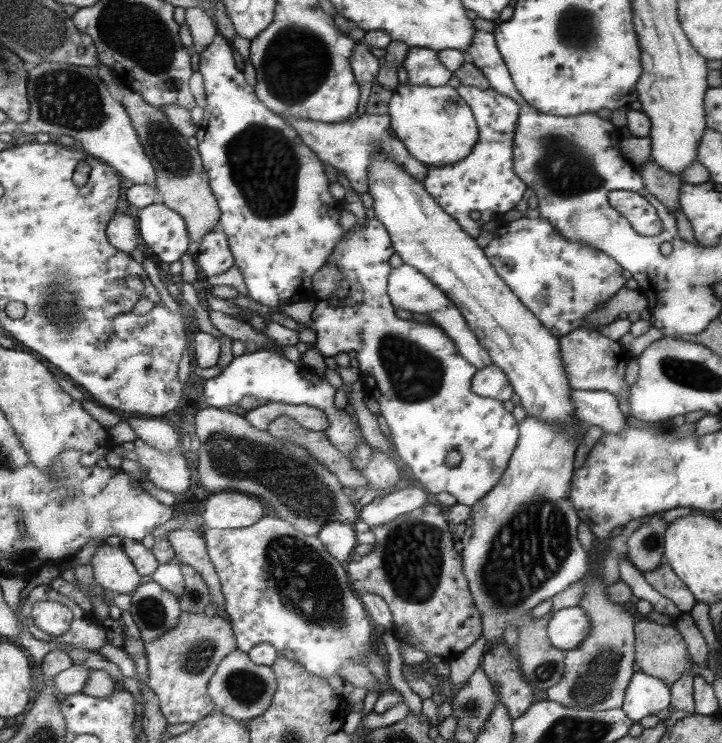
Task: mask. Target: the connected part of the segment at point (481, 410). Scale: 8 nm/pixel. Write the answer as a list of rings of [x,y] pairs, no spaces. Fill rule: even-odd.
[[[365,216],[363,224],[355,224],[349,232],[345,232],[345,238],[329,260],[329,264],[341,272],[341,282],[333,294],[319,300],[313,312],[311,328],[317,334],[315,348],[325,358],[357,352],[357,360],[361,364],[359,380],[367,384],[377,412],[385,418],[399,460],[407,470],[411,470],[413,478],[419,480],[427,494],[447,492],[455,498],[457,504],[471,508],[483,500],[503,478],[505,468],[509,466],[507,460],[511,460],[511,452],[517,450],[517,422],[509,412],[505,412],[501,400],[483,398],[471,390],[477,368],[457,352],[457,346],[441,328],[397,318],[389,296],[389,280],[393,272],[391,258],[395,254],[397,248],[393,246],[389,230],[377,218]],[[451,450],[461,454],[461,464],[453,468],[445,466],[445,454]]]

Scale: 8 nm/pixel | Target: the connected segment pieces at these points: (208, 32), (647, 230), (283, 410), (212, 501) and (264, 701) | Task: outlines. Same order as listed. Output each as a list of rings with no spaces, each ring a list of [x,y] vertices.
[[[189,8],[185,10],[185,22],[191,26],[195,38],[195,52],[203,54],[219,36],[219,26],[213,16],[209,16],[203,8]]]
[[[611,190],[609,206],[615,208],[623,216],[623,220],[629,222],[631,230],[639,236],[657,236],[663,230],[657,210],[635,192]]]
[[[265,402],[259,408],[247,412],[247,420],[259,430],[269,430],[277,418],[291,418],[297,424],[303,424],[305,428],[315,430],[315,432],[323,432],[329,428],[329,420],[327,420],[325,412],[319,408],[311,408],[311,406]]]
[[[221,492],[211,494],[203,520],[207,530],[237,530],[251,528],[265,518],[263,502],[251,498],[249,494]]]
[[[237,650],[231,656],[227,656],[219,666],[217,674],[209,684],[209,694],[225,716],[231,716],[239,722],[251,722],[259,716],[265,716],[265,712],[269,712],[273,698],[277,696],[277,676],[273,668],[253,664],[249,654]]]

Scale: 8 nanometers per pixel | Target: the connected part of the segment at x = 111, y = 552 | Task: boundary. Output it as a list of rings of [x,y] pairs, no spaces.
[[[105,542],[91,562],[95,566],[97,584],[107,588],[107,592],[133,594],[141,586],[143,574],[137,570],[137,564],[133,564],[129,554],[121,548],[113,548]]]

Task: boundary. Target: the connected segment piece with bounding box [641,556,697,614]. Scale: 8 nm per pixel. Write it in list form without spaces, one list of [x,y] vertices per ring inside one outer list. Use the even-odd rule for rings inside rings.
[[[661,556],[661,564],[653,570],[653,572],[643,572],[641,574],[645,578],[645,582],[659,592],[663,598],[671,600],[679,612],[691,612],[691,608],[695,606],[695,596],[693,592],[689,592],[689,588],[679,580],[679,576],[671,570],[671,566],[667,564],[665,556]]]

